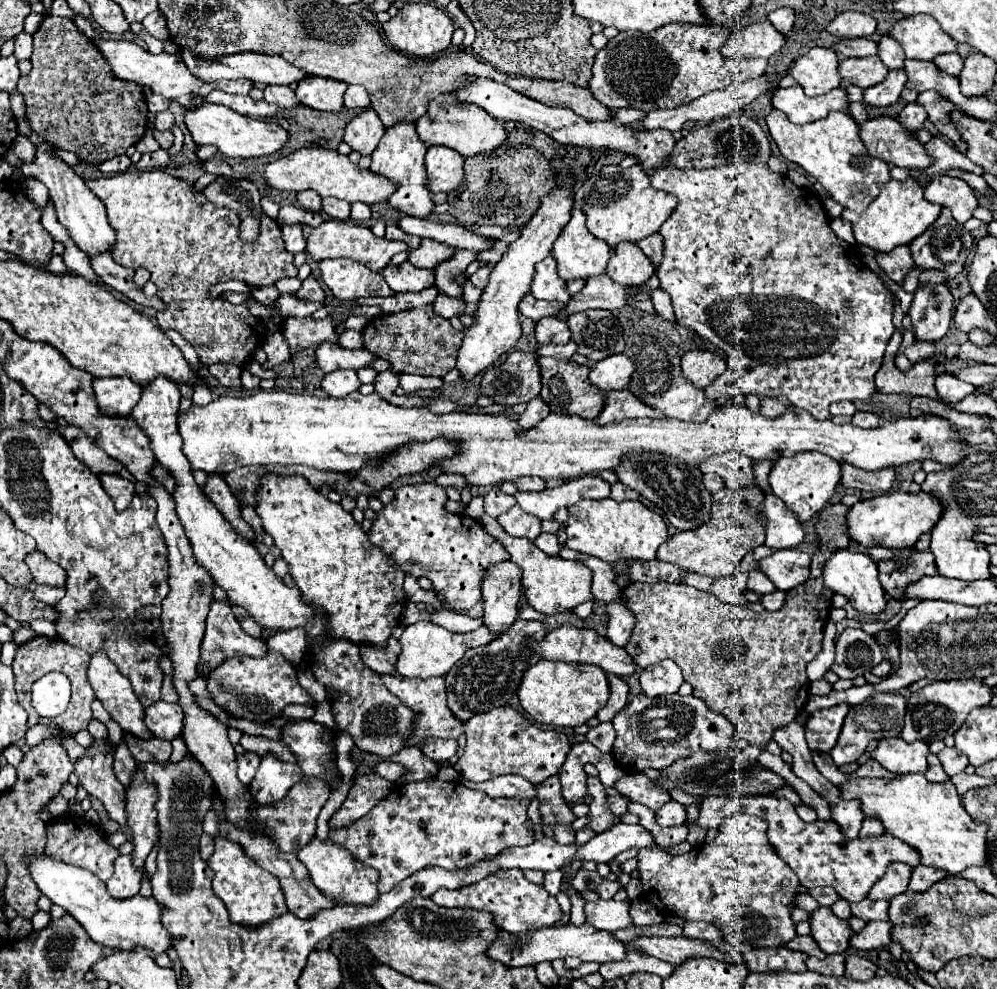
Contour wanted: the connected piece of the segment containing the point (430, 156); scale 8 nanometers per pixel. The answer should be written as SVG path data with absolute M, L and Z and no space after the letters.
M430 146L424 158L428 190L432 192L452 192L460 186L464 178L462 156L446 146Z

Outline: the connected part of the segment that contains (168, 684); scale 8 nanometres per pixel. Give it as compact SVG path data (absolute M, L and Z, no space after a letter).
M164 675L161 688L161 699L166 702L178 703L178 694L173 686L172 677Z

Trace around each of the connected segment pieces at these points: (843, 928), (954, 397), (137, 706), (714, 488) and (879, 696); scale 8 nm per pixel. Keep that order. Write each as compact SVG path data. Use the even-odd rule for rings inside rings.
M820 906L816 912L812 912L810 924L812 924L812 936L822 952L836 954L848 948L848 940L852 936L850 924L846 920L840 920L832 912L832 908Z
M944 372L936 378L936 390L938 390L940 398L946 402L960 402L962 398L966 398L968 394L974 392L974 386L970 386L970 384L954 378L952 374Z
M106 654L92 656L88 678L96 690L96 698L126 734L132 734L136 738L152 738L152 732L146 730L144 724L144 706L138 702L138 698L134 698L130 680L118 672Z
M704 474L704 476L702 476L702 482L704 482L704 488L706 488L710 494L718 492L720 488L724 488L722 478L718 478L716 474Z
M874 692L870 698L866 698L864 702L850 706L850 712L844 720L838 744L834 746L834 750L830 752L830 756L834 758L836 766L842 764L850 764L856 762L858 756L862 756L866 752L866 746L872 740L882 740L882 738L896 738L902 732L902 722L904 722L904 710L906 710L906 700L900 692Z

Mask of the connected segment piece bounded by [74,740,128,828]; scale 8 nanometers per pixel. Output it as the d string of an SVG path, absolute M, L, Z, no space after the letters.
M96 740L94 746L88 750L88 756L74 764L74 772L80 778L80 784L88 790L88 794L96 796L104 804L110 818L124 828L128 824L124 786L114 776L112 754L106 750L106 742Z

